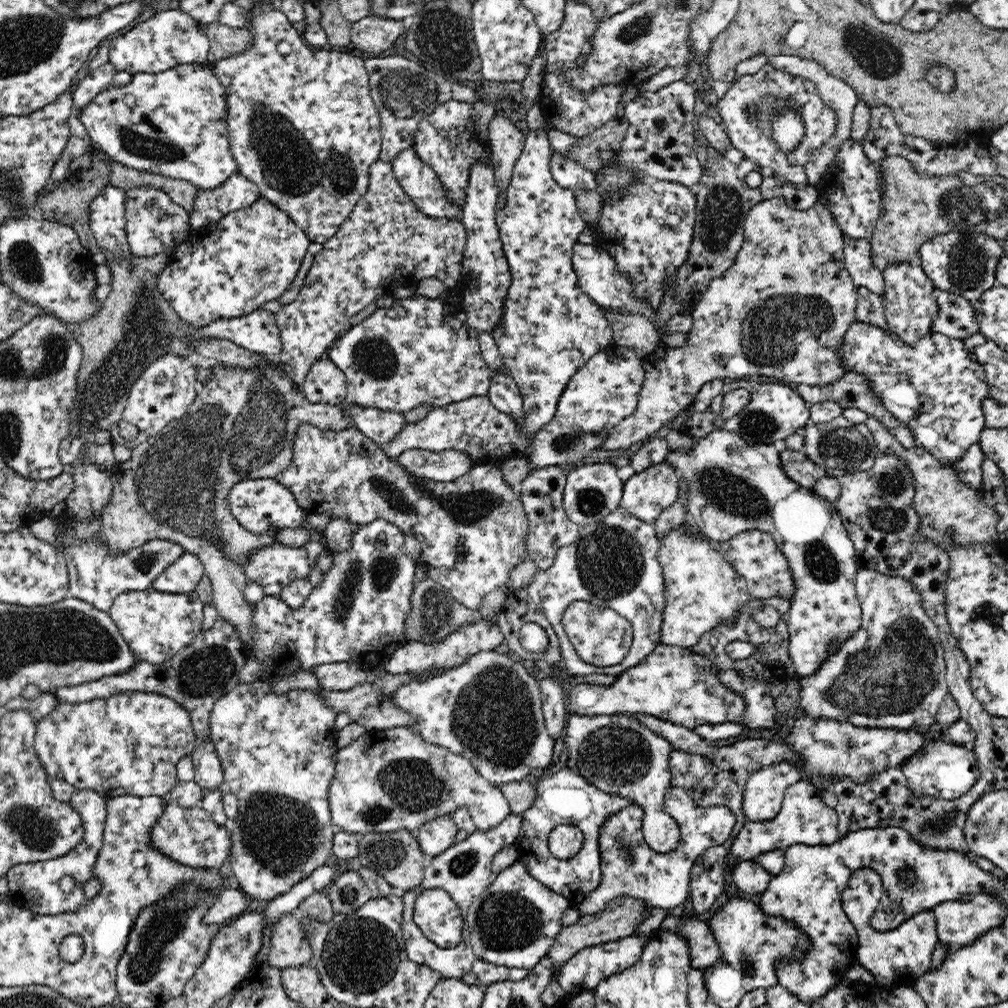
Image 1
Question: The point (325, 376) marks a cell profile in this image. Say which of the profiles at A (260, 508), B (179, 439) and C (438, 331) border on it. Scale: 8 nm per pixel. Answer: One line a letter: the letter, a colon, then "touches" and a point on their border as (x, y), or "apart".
A: apart
B: touches (318, 402)
C: touches (343, 373)

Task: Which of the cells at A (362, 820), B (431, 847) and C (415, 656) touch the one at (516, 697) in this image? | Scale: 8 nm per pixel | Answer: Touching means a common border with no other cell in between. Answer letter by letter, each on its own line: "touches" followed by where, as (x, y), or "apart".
A: touches (453, 753)
B: apart
C: touches (470, 656)

